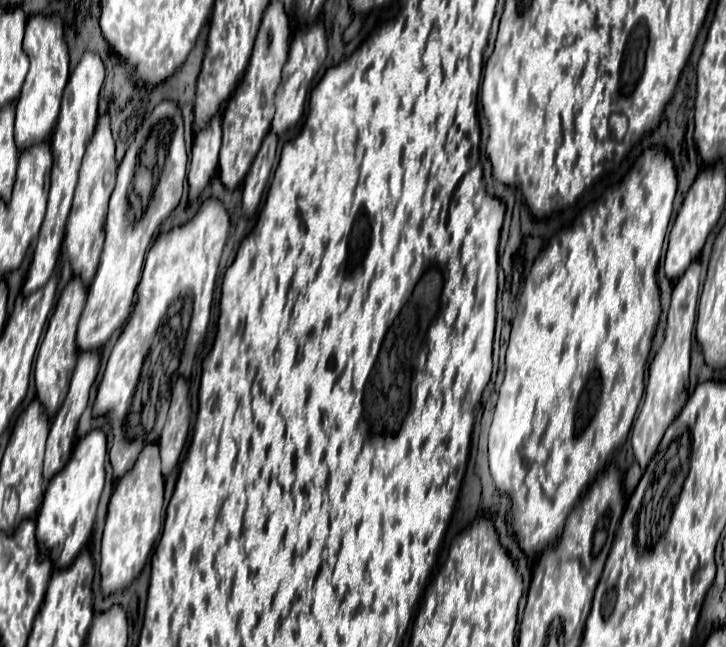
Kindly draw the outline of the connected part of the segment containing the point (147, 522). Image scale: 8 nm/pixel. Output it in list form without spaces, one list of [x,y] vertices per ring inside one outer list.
[[[145,444],[135,466],[117,480],[103,530],[101,542],[101,590],[111,594],[127,588],[143,570],[147,556],[161,532],[163,510],[163,474],[159,462],[159,446]]]

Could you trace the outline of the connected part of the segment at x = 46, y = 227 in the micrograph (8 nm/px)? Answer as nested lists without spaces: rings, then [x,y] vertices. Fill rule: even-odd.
[[[85,52],[83,58],[79,60],[77,68],[71,72],[69,82],[65,86],[63,92],[63,100],[61,100],[61,112],[53,130],[53,138],[51,138],[51,150],[53,150],[53,170],[51,170],[51,190],[49,190],[49,200],[47,200],[47,212],[45,212],[45,220],[41,224],[41,232],[37,238],[37,246],[33,252],[33,262],[29,266],[25,284],[23,284],[23,294],[31,294],[37,288],[41,288],[57,262],[57,254],[63,242],[63,234],[65,234],[65,222],[67,222],[67,214],[71,208],[71,200],[73,200],[73,190],[77,184],[77,172],[87,148],[87,142],[93,134],[95,122],[97,122],[97,106],[99,106],[99,92],[101,92],[101,84],[105,78],[105,68],[103,62],[97,54],[93,52]]]

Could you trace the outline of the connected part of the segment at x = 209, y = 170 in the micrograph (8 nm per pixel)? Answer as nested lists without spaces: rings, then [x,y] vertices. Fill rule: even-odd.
[[[217,112],[209,124],[195,134],[191,148],[191,164],[189,164],[189,198],[197,200],[201,190],[207,186],[209,178],[217,168],[217,156],[221,146],[221,114]]]

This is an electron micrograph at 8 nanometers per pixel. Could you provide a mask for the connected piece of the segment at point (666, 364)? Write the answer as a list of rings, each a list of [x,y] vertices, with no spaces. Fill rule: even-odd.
[[[693,260],[683,276],[679,276],[673,284],[671,294],[671,308],[667,316],[667,330],[665,340],[661,348],[657,350],[651,366],[649,366],[649,380],[645,386],[645,398],[643,406],[633,422],[631,428],[631,446],[635,460],[641,468],[649,464],[653,458],[667,426],[675,420],[683,404],[687,402],[687,384],[689,384],[689,348],[691,348],[691,332],[695,324],[697,314],[697,298],[699,298],[699,274],[701,274],[701,262]]]

